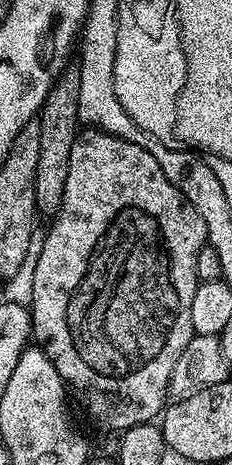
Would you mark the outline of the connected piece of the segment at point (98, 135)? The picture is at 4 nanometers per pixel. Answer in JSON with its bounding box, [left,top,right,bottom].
[30,127,208,434]

